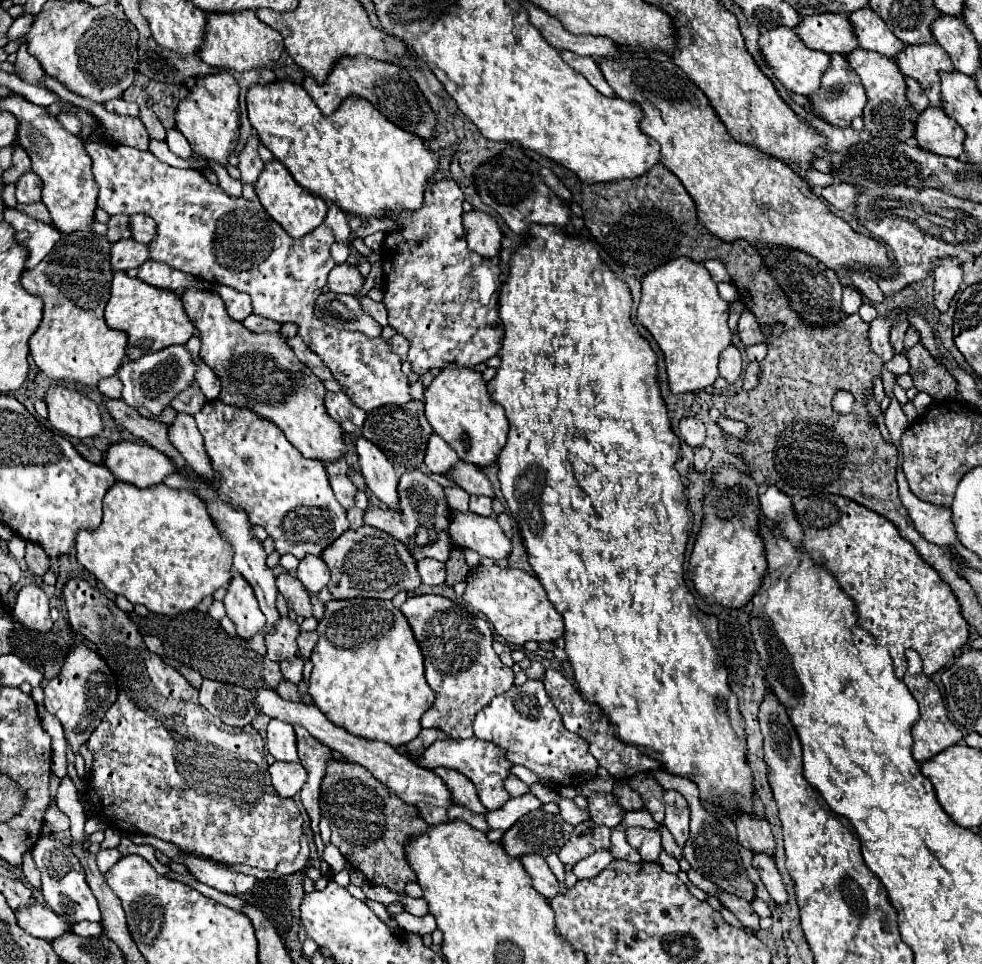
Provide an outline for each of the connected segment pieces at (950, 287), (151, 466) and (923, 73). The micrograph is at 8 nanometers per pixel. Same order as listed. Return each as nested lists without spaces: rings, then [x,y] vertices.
[[[942,257],[940,263],[934,267],[934,303],[938,311],[948,309],[952,297],[962,285],[962,279],[962,265],[956,263],[952,257]]]
[[[122,441],[108,449],[104,465],[116,477],[136,487],[152,487],[164,481],[166,475],[174,473],[170,459],[150,445]]]
[[[908,45],[896,59],[906,77],[914,77],[934,107],[942,107],[940,73],[954,71],[952,59],[940,45]]]

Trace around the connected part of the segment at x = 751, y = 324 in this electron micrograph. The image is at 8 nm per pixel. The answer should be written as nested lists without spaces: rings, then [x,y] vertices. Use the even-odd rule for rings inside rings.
[[[744,311],[740,315],[740,321],[738,321],[738,335],[742,339],[742,343],[748,347],[748,345],[756,345],[756,343],[766,343],[768,337],[760,331],[760,325],[758,325],[758,319],[750,313],[750,311]]]

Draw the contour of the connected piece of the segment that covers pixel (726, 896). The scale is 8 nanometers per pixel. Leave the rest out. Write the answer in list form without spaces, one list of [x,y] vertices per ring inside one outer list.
[[[720,893],[718,895],[718,899],[720,899],[720,903],[722,905],[726,905],[738,919],[740,919],[740,923],[748,929],[752,929],[752,931],[758,931],[760,929],[760,925],[758,925],[758,921],[760,921],[760,917],[754,913],[754,909],[750,907],[750,903],[748,901],[742,901],[740,897],[734,897],[734,895],[730,895],[730,893]]]

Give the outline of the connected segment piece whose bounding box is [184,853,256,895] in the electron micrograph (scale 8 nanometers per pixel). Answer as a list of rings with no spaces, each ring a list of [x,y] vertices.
[[[188,853],[188,859],[184,865],[190,869],[194,879],[198,879],[204,885],[210,885],[212,889],[218,889],[222,893],[232,893],[232,895],[242,895],[252,889],[256,883],[256,877],[248,877],[242,873],[234,873],[228,869],[222,869],[222,865],[216,865],[210,859],[202,859],[198,855]]]

